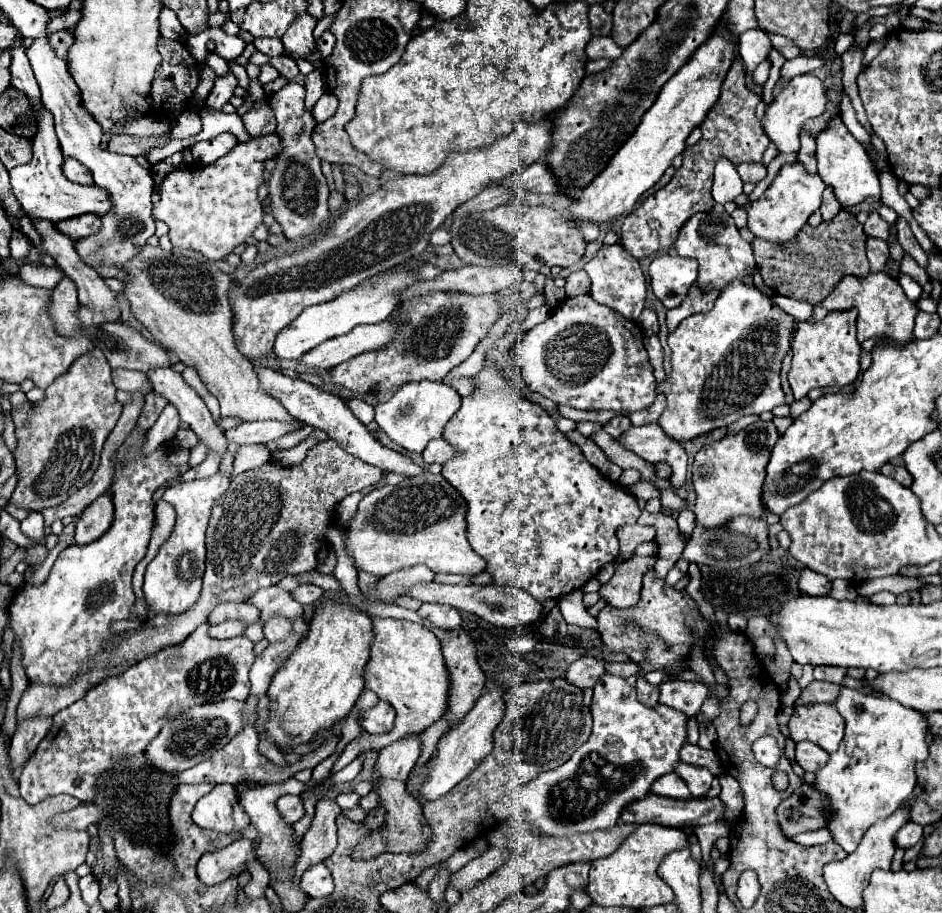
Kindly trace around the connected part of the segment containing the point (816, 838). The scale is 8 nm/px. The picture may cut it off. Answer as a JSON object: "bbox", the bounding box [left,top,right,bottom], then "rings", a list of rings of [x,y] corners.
{"bbox":[791,828,834,846],"rings":[[[821,828],[812,832],[805,832],[791,838],[792,841],[803,846],[820,845],[827,842],[834,842],[827,829]]]}

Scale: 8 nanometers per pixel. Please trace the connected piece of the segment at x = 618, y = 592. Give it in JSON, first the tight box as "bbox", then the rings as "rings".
{"bbox":[599,555,657,609],"rings":[[[635,555],[635,559],[629,559],[625,563],[621,563],[615,569],[609,583],[599,587],[601,599],[605,599],[607,605],[617,607],[617,609],[627,609],[627,607],[637,605],[639,593],[641,593],[643,573],[649,567],[653,567],[655,561],[657,561],[657,557],[639,557],[639,555]]]}

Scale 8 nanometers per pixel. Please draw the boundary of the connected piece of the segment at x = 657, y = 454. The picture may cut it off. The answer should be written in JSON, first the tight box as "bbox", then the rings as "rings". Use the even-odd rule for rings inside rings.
{"bbox":[619,423,687,487],"rings":[[[649,423],[641,427],[629,427],[619,439],[625,449],[633,451],[641,459],[649,463],[667,461],[673,469],[671,481],[675,487],[685,485],[685,465],[687,465],[687,453],[681,443],[667,437],[659,425]]]}

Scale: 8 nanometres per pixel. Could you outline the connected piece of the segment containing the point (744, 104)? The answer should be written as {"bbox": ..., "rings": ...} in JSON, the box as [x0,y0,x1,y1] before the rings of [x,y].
{"bbox":[621,55,771,259],"rings":[[[737,55],[725,81],[721,87],[721,95],[713,109],[707,113],[705,121],[701,123],[703,137],[693,145],[683,151],[683,165],[675,171],[673,179],[647,197],[639,209],[629,213],[623,219],[623,237],[621,245],[635,257],[643,259],[649,255],[655,255],[661,249],[669,249],[681,227],[689,217],[693,217],[699,211],[709,211],[715,201],[711,197],[711,185],[713,185],[713,167],[719,157],[727,157],[731,163],[739,165],[743,161],[761,161],[763,151],[771,143],[767,135],[763,133],[759,119],[755,117],[755,105],[759,103],[759,97],[751,93],[745,87],[745,71],[743,71],[743,61]]]}

